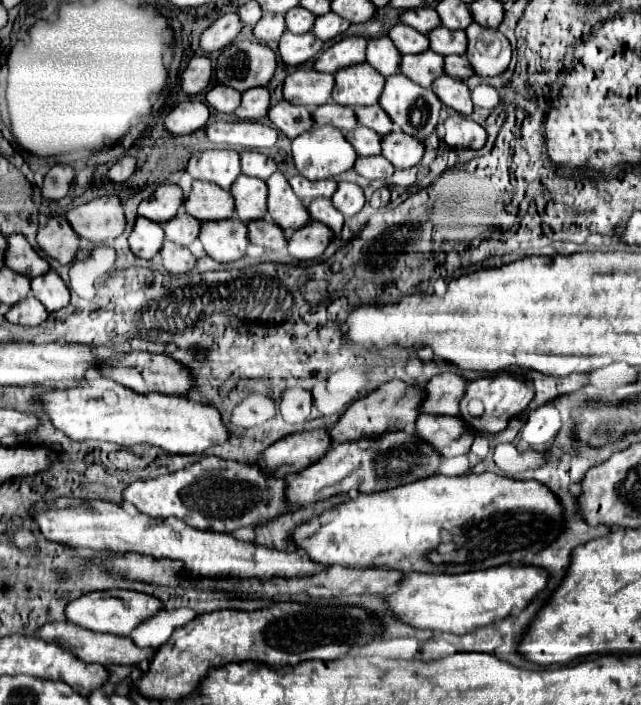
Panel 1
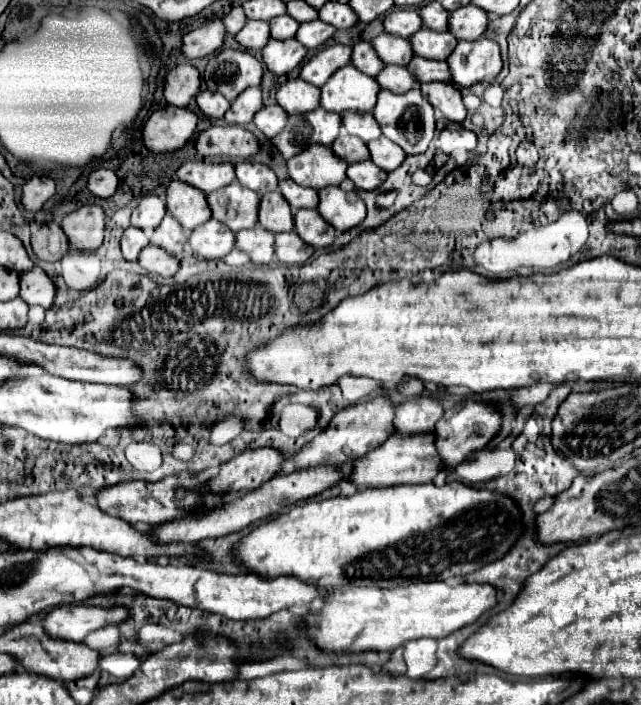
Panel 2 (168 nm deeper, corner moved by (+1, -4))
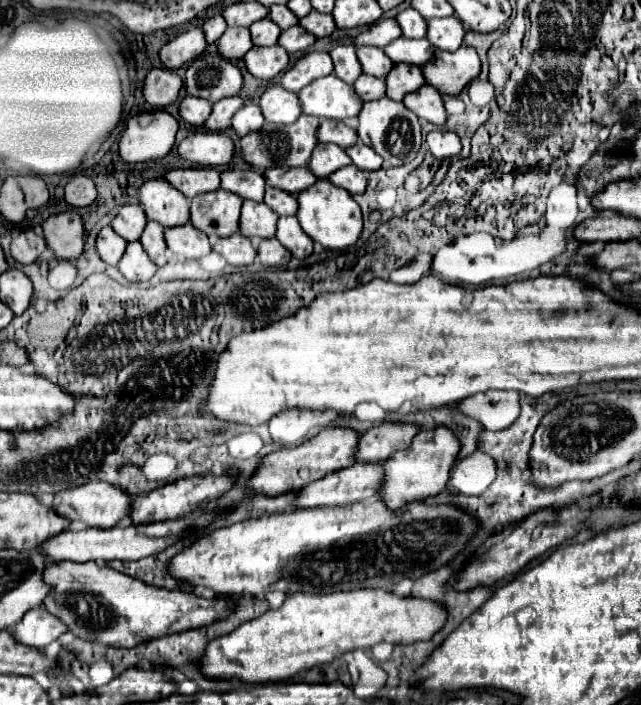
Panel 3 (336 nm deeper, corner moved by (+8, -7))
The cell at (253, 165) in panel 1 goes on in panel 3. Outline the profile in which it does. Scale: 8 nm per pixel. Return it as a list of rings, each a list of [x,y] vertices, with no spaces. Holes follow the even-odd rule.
[[[225,170],[221,172],[221,186],[229,192],[239,194],[241,198],[263,200],[265,178],[255,170]]]

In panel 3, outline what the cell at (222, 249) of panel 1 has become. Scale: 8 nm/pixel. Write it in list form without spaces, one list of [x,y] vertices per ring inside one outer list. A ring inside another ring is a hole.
[[[193,224],[167,228],[165,242],[173,254],[179,254],[185,258],[203,258],[213,250],[209,244],[209,238],[203,232],[199,232]]]

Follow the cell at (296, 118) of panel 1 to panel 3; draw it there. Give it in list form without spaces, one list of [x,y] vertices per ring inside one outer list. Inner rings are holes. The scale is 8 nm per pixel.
[[[247,104],[233,116],[231,128],[239,136],[245,136],[247,132],[259,132],[259,128],[263,128],[263,122],[265,122],[265,118],[261,114],[261,108],[255,104]]]

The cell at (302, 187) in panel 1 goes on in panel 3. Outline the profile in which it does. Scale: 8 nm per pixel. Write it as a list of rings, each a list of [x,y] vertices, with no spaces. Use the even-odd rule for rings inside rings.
[[[267,186],[265,190],[265,202],[267,206],[271,206],[279,216],[295,216],[299,202],[297,202],[297,194],[291,192],[283,192],[279,188]]]

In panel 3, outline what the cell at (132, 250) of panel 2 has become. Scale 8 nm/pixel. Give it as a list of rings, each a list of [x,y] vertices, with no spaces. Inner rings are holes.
[[[105,226],[99,236],[97,236],[97,252],[101,256],[103,262],[117,266],[123,252],[127,248],[127,240],[123,236],[119,236],[111,226]]]

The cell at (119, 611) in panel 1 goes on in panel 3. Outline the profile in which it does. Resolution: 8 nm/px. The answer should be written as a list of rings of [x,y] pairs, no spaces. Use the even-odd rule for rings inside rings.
[[[35,608],[23,616],[23,620],[13,628],[13,632],[15,636],[19,636],[19,640],[23,640],[23,644],[31,644],[33,648],[45,648],[61,634],[65,634],[67,626],[51,612]]]

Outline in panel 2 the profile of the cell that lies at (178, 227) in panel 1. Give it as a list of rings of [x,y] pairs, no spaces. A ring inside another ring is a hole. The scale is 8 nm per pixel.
[[[166,213],[162,223],[154,229],[154,235],[150,237],[150,243],[158,245],[166,253],[178,257],[182,253],[182,249],[184,249],[186,235],[182,231],[182,225],[170,213]]]

